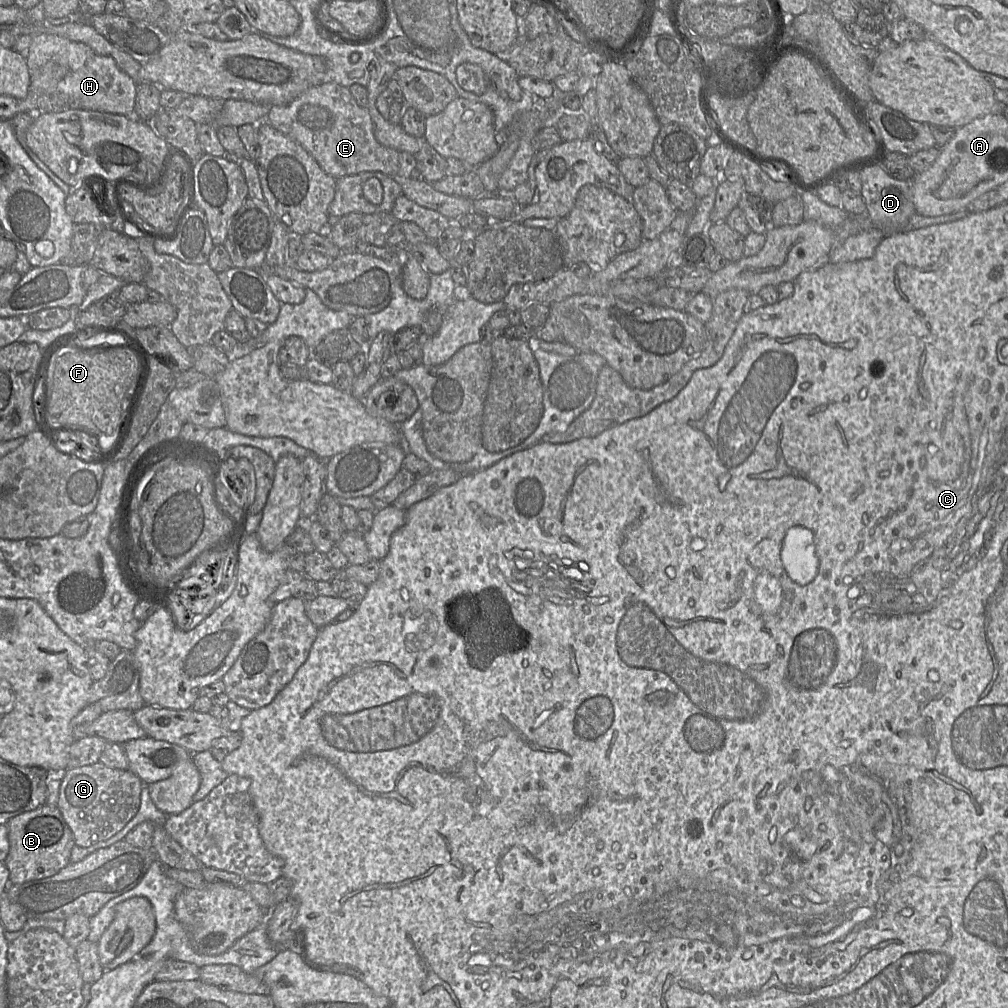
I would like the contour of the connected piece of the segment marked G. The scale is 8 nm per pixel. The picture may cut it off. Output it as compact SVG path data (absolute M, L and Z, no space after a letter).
M96 762L61 775L57 808L69 826L74 842L80 847L89 847L107 840L123 829L136 815L144 783L133 772L110 768Z

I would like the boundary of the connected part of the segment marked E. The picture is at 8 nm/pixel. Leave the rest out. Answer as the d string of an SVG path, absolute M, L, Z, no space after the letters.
M333 82L311 86L290 103L272 106L264 121L300 144L334 179L367 171L397 177L399 152L376 140L368 108L357 104L348 87Z

